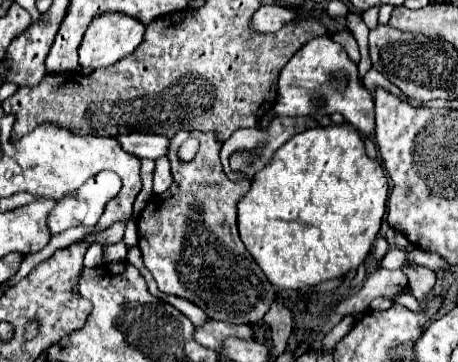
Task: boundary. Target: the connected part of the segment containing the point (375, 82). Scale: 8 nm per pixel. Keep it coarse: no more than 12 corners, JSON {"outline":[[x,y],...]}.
{"outline":[[368,70],[364,84],[372,92],[372,86],[384,86],[392,94],[400,94],[380,72]]}

